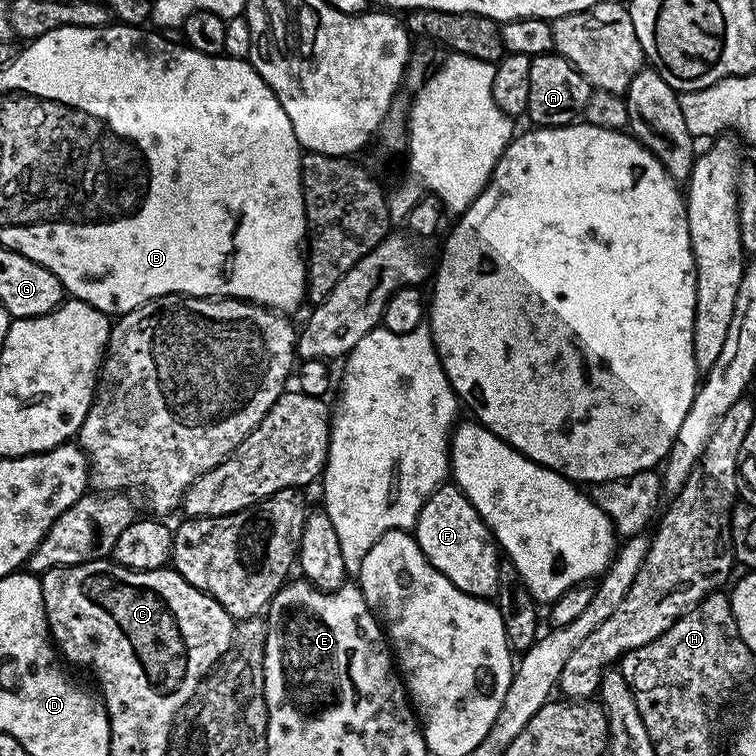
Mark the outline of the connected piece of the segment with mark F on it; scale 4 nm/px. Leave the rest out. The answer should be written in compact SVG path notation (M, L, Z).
M445 482L428 496L416 519L414 535L425 558L443 576L450 578L458 590L481 598L491 597L495 593L501 553L492 533L484 525L484 519L455 483Z

